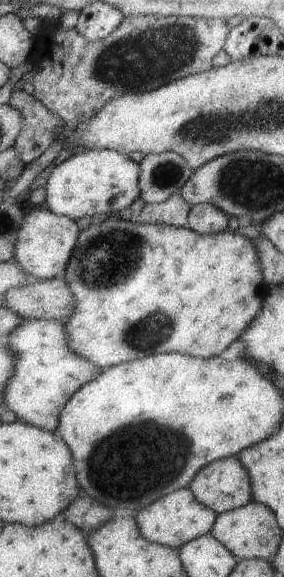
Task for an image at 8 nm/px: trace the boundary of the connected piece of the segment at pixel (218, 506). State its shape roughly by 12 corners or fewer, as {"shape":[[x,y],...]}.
{"shape":[[236,456],[199,469],[188,489],[217,514],[253,499]]}

